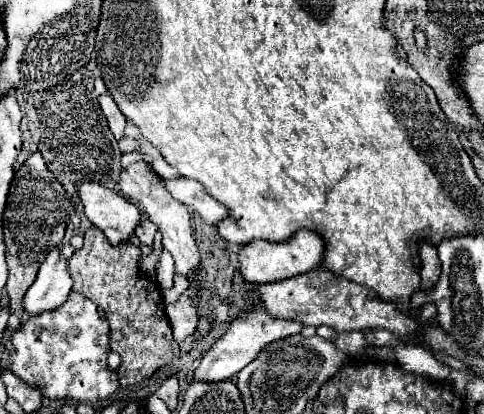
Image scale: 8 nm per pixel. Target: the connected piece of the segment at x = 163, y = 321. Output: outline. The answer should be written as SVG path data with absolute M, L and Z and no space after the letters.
M91 227L85 233L85 245L69 259L69 271L75 281L73 291L83 293L103 309L109 321L109 345L121 355L117 367L121 385L135 385L151 377L171 357L179 355L179 345L171 335L159 285L151 275L139 269L141 249L127 245L111 245L103 231Z

